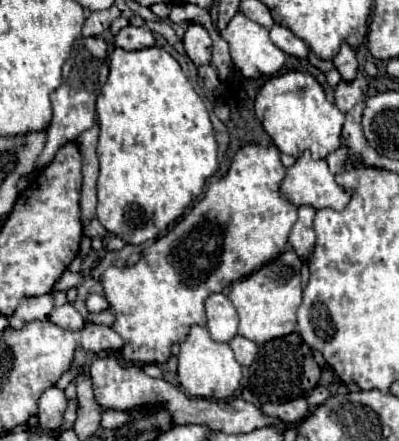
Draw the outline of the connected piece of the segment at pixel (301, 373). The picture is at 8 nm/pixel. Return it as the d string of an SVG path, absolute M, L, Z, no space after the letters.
M290 333L280 339L272 339L258 347L258 355L250 365L250 391L260 403L282 403L298 397L306 397L308 391L320 381L322 369L314 361L310 347L302 341L298 333Z

